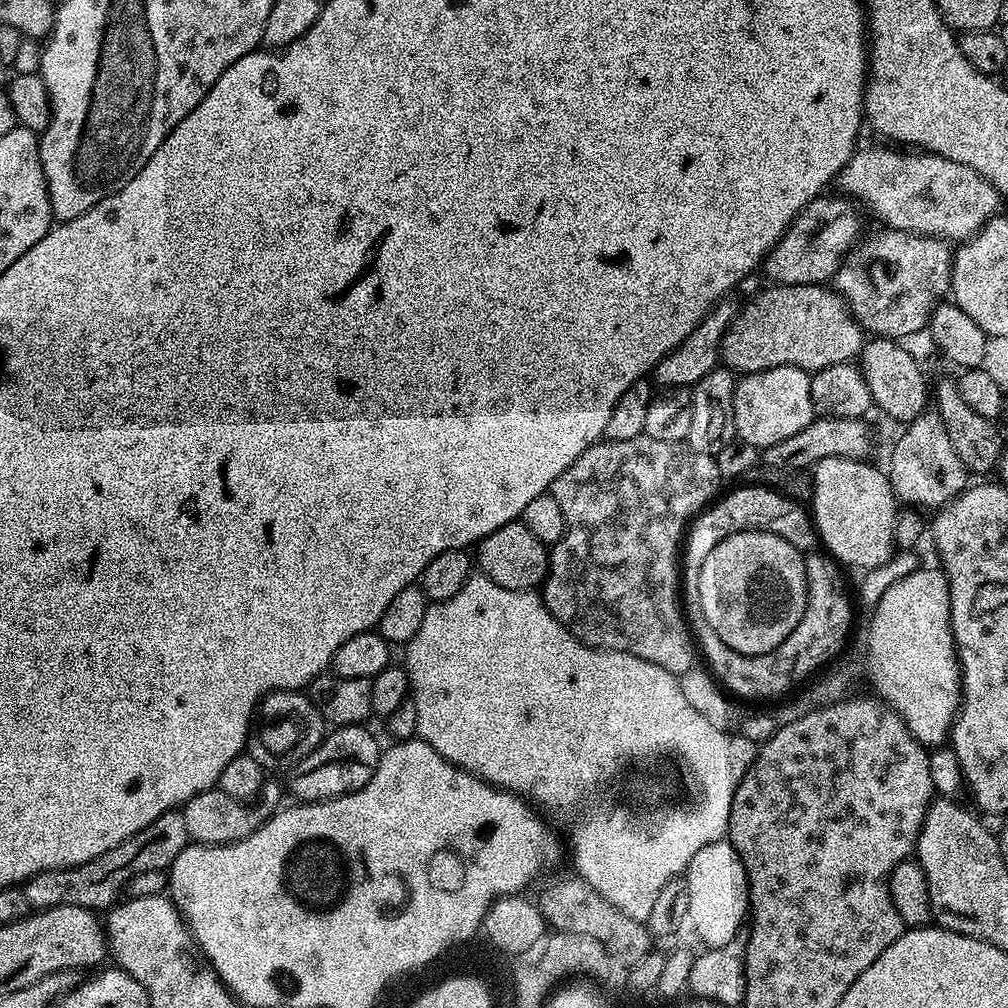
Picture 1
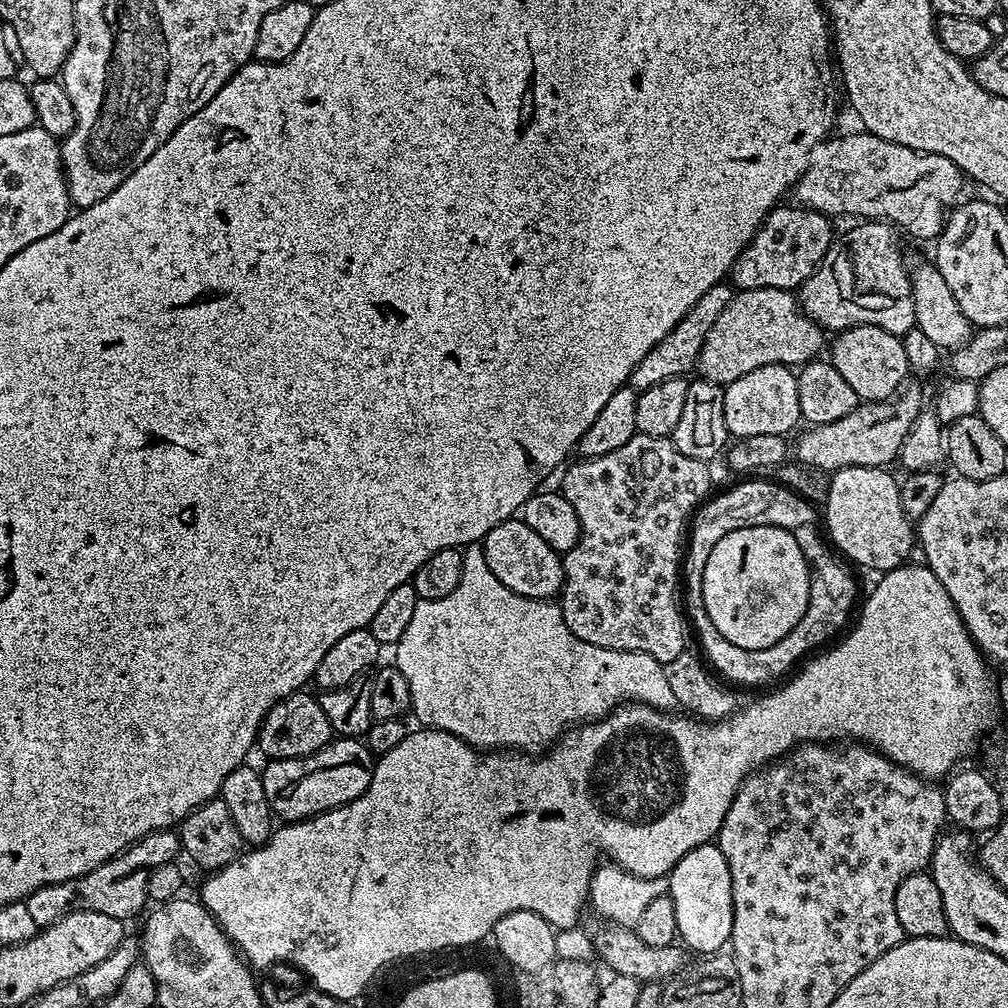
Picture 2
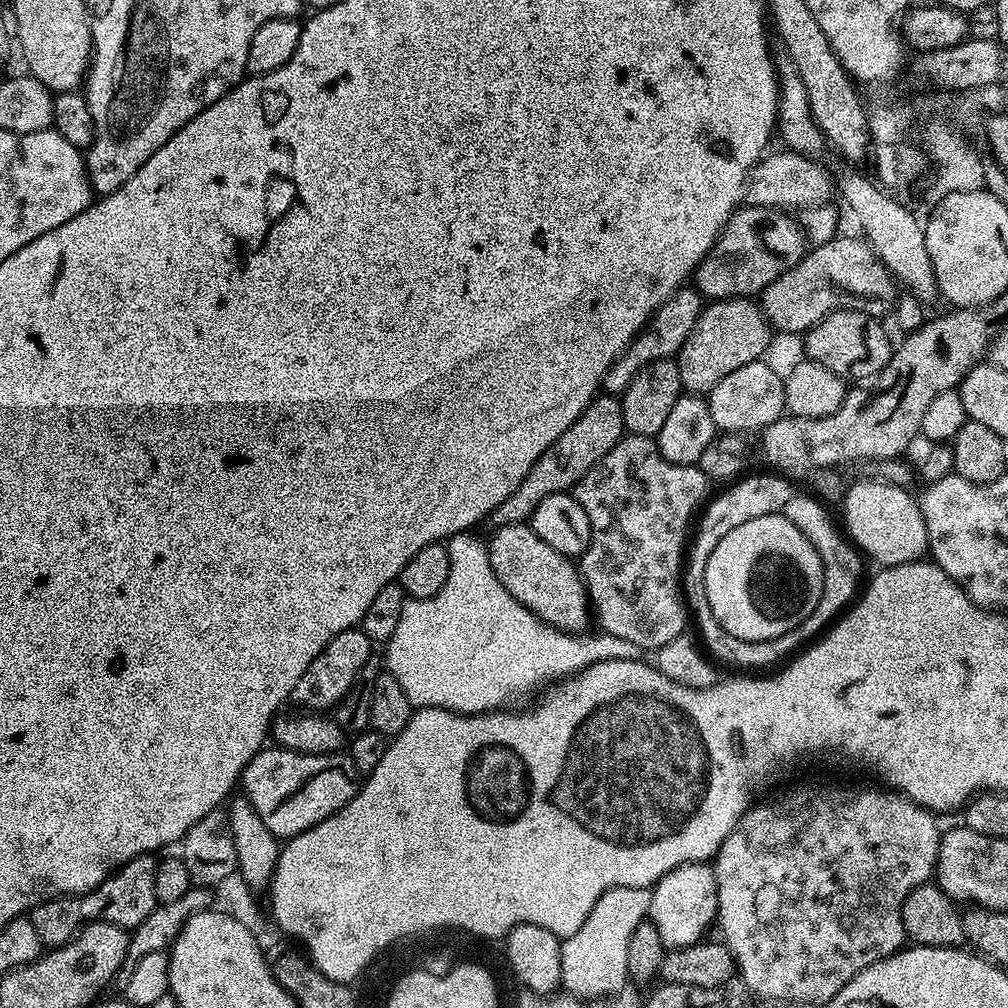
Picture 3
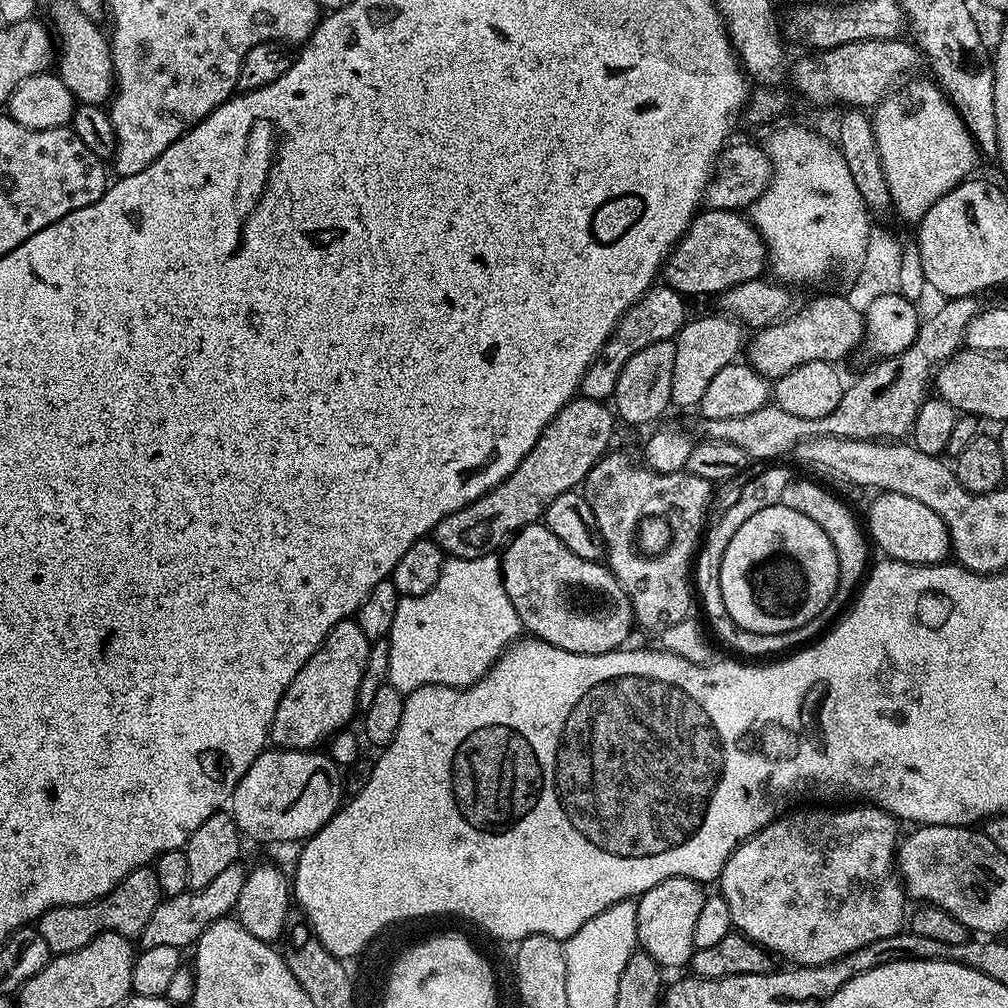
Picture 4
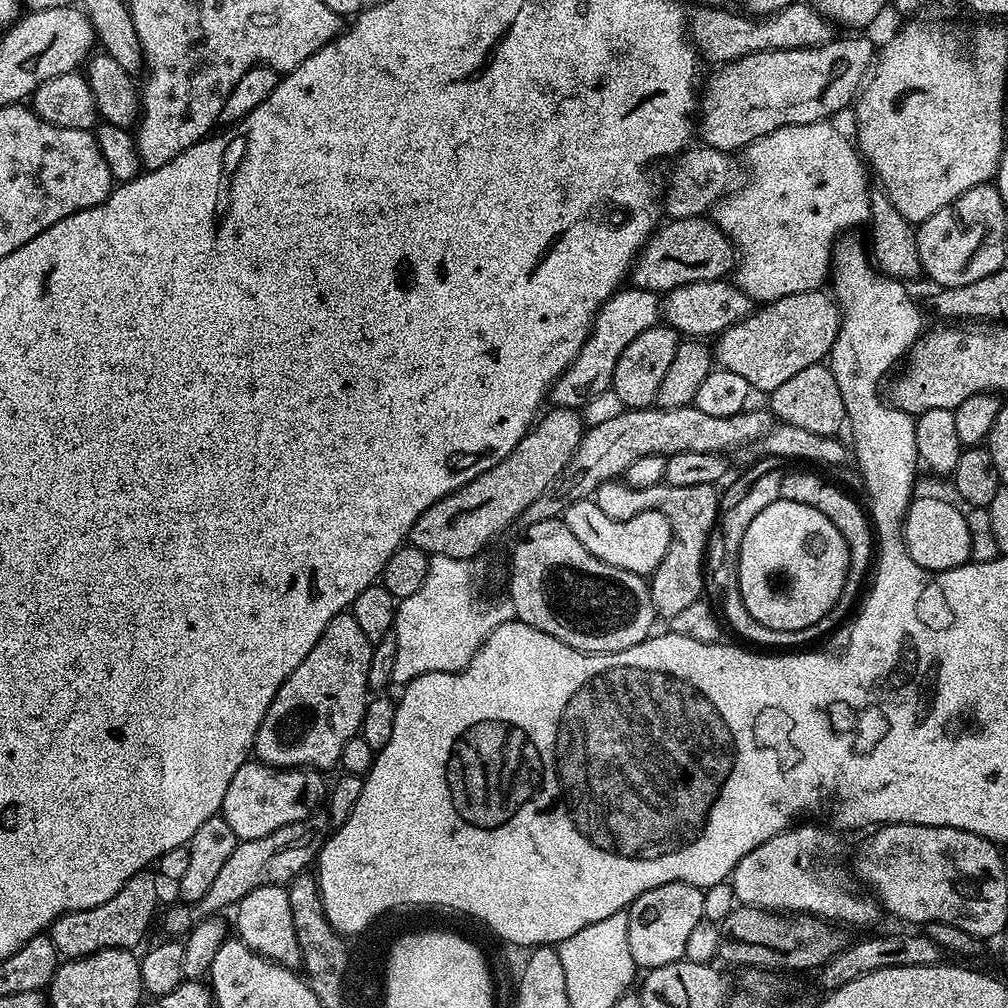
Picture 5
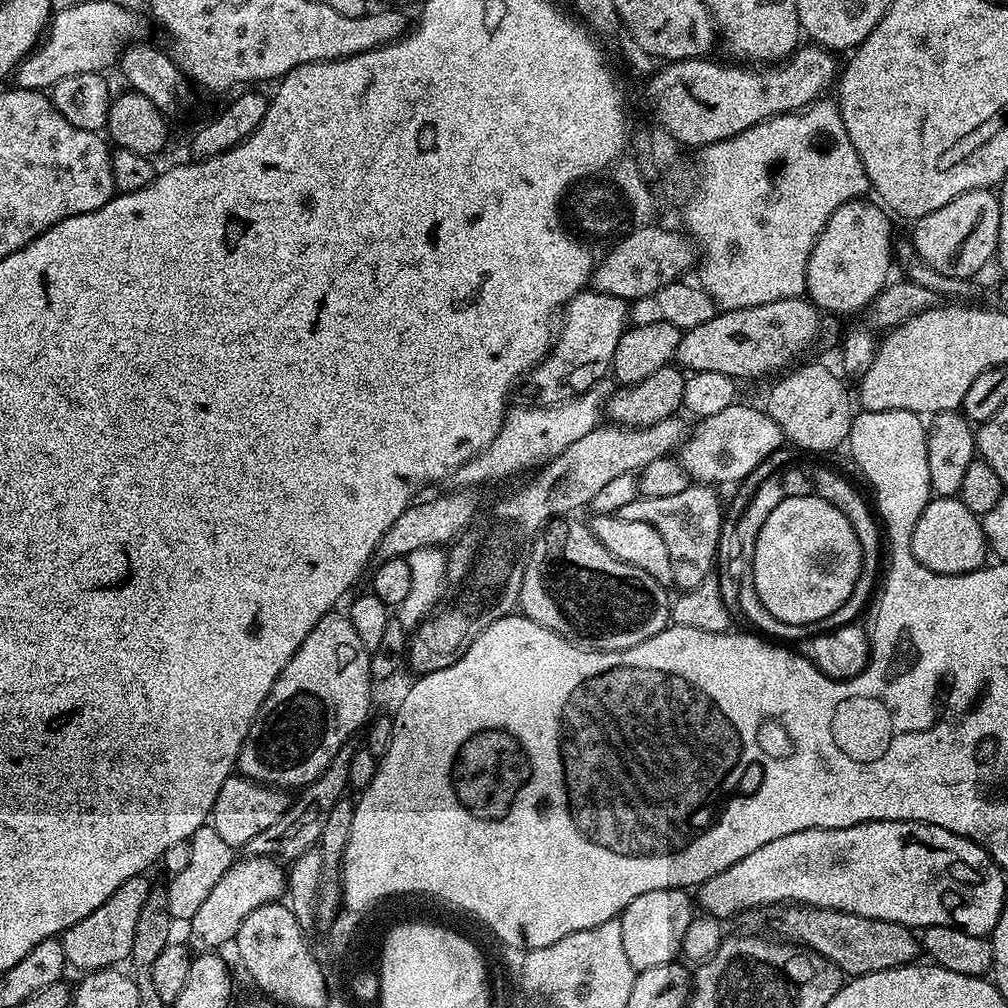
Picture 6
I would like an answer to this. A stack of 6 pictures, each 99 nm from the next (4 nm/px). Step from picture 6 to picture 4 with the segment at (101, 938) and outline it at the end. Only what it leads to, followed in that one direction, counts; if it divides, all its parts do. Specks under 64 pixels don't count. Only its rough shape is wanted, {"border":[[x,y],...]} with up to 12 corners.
{"border":[[151,866],[89,904],[46,910],[38,927],[61,956],[103,932],[139,937],[161,899]]}

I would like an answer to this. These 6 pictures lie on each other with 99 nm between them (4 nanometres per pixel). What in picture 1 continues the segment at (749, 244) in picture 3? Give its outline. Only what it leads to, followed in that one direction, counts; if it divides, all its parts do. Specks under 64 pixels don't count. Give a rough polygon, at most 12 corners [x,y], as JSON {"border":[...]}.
{"border":[[843,195],[816,196],[762,261],[772,284],[822,284],[861,239]]}

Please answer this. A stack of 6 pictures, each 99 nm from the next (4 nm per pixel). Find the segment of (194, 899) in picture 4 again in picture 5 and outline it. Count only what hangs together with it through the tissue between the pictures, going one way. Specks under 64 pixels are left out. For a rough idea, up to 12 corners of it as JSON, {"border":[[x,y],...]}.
{"border":[[307,823],[241,840],[202,898],[164,916],[184,938],[258,886],[287,886]]}

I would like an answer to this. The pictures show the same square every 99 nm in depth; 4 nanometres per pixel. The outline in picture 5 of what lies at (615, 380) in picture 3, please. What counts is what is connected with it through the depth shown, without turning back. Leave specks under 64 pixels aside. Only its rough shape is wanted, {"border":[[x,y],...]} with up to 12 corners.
{"border":[[621,287],[550,393],[579,409],[611,388],[622,350],[662,320],[657,293]]}

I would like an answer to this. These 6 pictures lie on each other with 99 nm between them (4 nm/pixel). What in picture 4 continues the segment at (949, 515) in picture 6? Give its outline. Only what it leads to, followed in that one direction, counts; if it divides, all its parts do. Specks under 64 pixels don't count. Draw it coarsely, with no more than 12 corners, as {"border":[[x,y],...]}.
{"border":[[881,491],[866,532],[887,559],[949,559],[948,528],[930,506]]}

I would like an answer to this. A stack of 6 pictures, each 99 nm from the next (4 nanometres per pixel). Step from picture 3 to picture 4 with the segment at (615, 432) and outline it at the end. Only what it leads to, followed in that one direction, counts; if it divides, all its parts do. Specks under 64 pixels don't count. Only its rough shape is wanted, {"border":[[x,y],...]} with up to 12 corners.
{"border":[[605,401],[562,406],[501,484],[434,529],[482,558],[583,485],[613,447]]}

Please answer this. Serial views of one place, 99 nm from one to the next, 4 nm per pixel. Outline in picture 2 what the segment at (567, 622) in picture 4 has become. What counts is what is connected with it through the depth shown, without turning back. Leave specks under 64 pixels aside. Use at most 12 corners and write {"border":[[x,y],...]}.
{"border":[[523,519],[484,535],[486,566],[512,592],[552,600],[561,553]]}

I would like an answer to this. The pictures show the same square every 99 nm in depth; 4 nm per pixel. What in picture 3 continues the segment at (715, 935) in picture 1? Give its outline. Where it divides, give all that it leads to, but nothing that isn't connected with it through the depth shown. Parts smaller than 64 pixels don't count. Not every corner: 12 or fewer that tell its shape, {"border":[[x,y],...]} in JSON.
{"border":[[711,863],[683,864],[651,889],[665,949],[701,943],[718,910]]}

